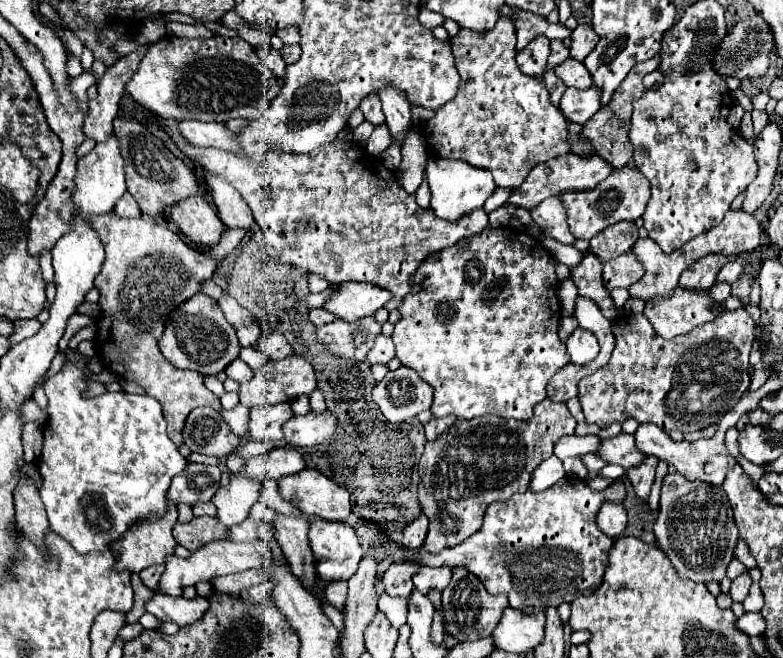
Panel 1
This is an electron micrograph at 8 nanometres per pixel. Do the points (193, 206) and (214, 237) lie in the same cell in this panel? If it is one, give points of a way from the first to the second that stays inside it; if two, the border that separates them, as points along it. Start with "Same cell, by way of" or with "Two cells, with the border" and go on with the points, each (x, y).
Same cell, by way of (209, 230)

